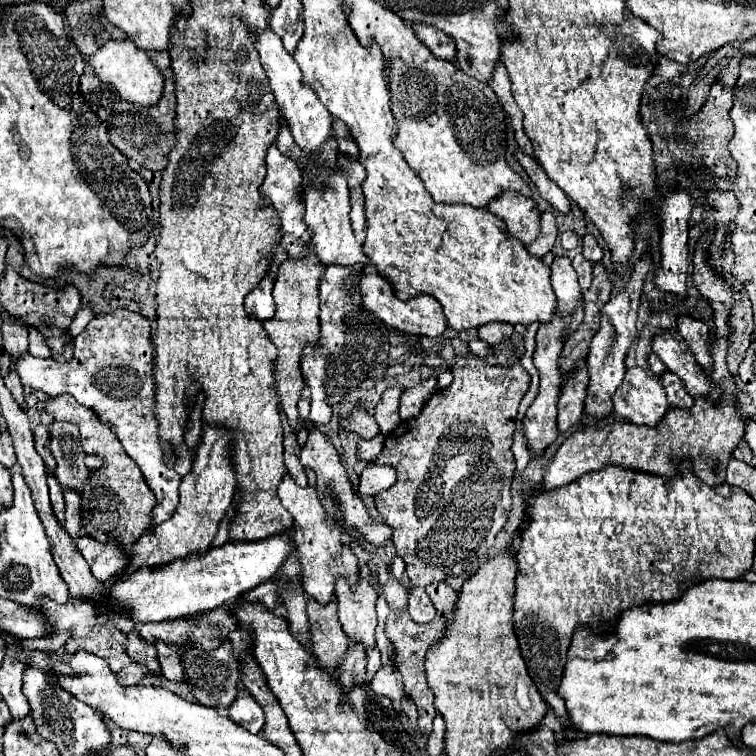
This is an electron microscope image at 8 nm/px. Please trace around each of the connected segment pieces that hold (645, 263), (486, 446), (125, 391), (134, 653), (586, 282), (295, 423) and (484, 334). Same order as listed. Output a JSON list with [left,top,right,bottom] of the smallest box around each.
[[584,252,650,418],[374,356,530,624],[16,310,180,524],[126,634,162,676],[572,254,592,294],[264,242,322,434],[478,322,514,346]]

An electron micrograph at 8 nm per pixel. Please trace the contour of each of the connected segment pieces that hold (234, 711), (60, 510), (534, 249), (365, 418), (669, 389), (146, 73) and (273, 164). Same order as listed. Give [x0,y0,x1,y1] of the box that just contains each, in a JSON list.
[[228,696,264,734],[48,478,64,526],[526,212,558,258],[338,400,380,440],[660,372,694,410],[88,40,164,106],[262,144,307,238]]

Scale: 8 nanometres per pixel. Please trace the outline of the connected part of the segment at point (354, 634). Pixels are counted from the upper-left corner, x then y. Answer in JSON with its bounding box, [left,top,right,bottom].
[336,580,378,650]

